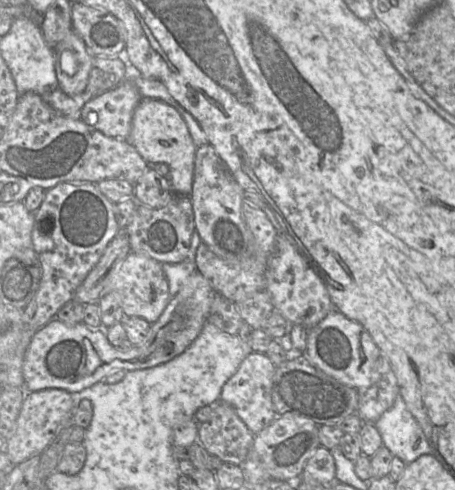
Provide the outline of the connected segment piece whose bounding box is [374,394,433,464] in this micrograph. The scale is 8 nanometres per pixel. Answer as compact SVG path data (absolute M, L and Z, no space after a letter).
M400 394L396 396L393 405L374 422L374 426L383 445L405 464L422 455L433 454L421 427L407 409Z

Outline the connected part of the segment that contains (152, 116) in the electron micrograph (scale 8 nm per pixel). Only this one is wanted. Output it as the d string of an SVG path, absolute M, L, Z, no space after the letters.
M142 98L134 111L127 139L148 164L163 162L169 166L168 180L173 193L190 195L197 147L186 122L174 107L157 99Z

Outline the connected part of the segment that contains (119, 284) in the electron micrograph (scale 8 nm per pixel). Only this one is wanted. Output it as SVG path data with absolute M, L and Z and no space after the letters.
M130 252L117 272L103 289L104 293L115 292L120 297L125 317L142 317L155 323L171 300L168 281L160 262L141 253Z

